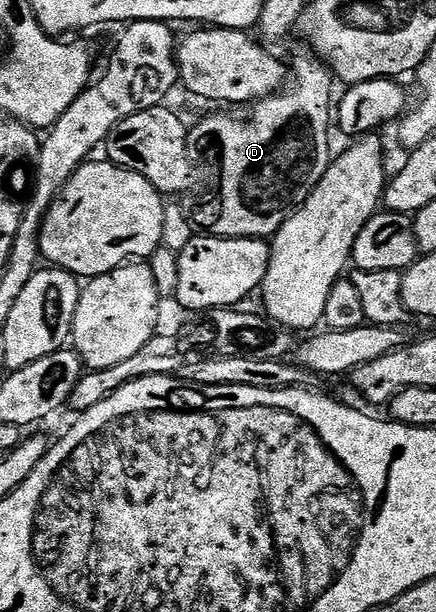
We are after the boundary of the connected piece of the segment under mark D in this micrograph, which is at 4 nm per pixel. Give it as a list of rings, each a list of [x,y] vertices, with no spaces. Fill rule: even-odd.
[[[309,56],[299,57],[293,68],[291,64],[291,82],[286,83],[280,92],[248,105],[244,111],[221,110],[218,116],[209,116],[194,128],[192,125],[194,137],[213,136],[213,152],[218,156],[218,176],[213,189],[203,193],[201,204],[195,205],[189,212],[189,220],[200,235],[219,236],[222,240],[271,238],[317,189],[318,182],[331,163],[329,124],[331,128],[335,77],[320,59]]]

